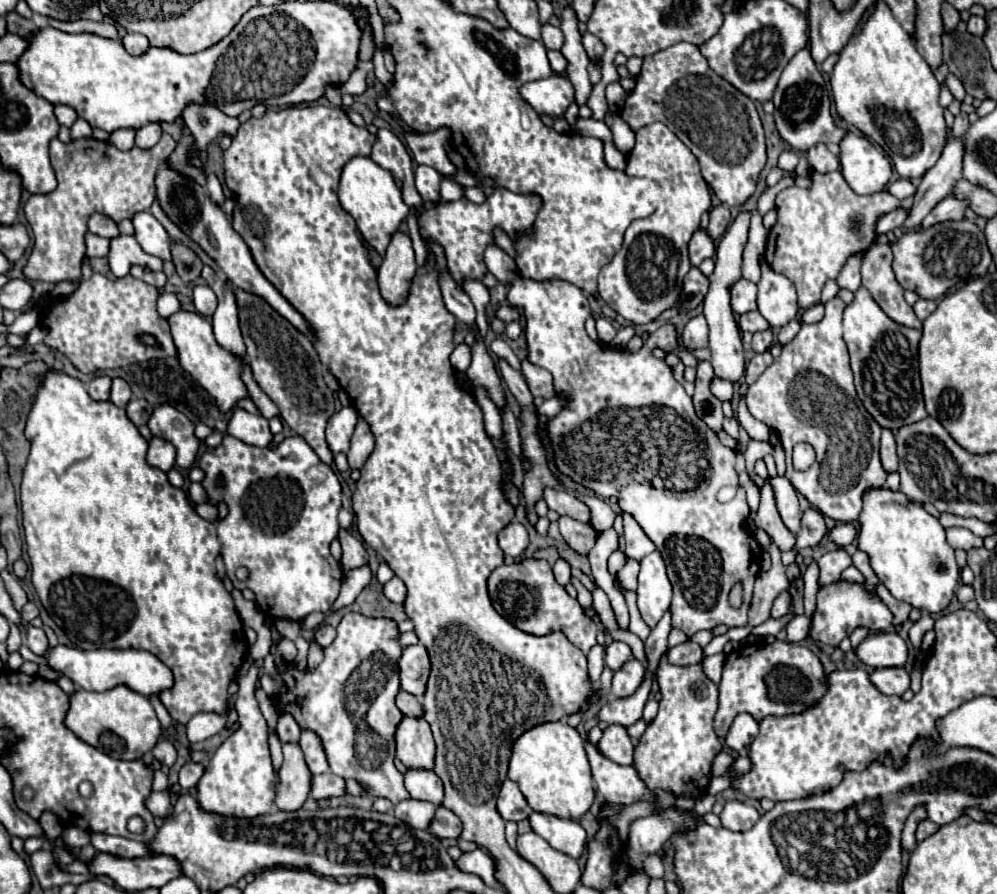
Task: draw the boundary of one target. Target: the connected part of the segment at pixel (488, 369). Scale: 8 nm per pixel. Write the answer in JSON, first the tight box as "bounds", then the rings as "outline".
{"bounds":[466,339,506,409],"outline":[[[478,339],[476,345],[472,345],[472,365],[468,367],[466,375],[472,385],[484,385],[490,391],[490,397],[494,399],[498,409],[506,403],[502,381],[496,373],[496,365],[494,365],[486,345],[482,345],[482,339]]]}

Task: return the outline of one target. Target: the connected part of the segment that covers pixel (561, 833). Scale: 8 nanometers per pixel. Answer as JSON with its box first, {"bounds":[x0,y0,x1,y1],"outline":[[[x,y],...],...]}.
{"bounds":[528,813,586,859],"outline":[[[532,813],[528,819],[532,831],[544,837],[556,851],[562,851],[572,859],[578,859],[586,851],[586,831],[578,821],[544,813]]]}

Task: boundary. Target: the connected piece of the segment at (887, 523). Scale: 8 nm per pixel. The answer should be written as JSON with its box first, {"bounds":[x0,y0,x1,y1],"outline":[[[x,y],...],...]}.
{"bounds":[858,487,960,613],"outline":[[[870,487],[862,495],[862,513],[858,523],[858,549],[870,557],[874,573],[892,593],[892,597],[906,601],[912,607],[920,607],[924,613],[938,613],[948,607],[960,579],[960,569],[954,559],[954,549],[946,543],[944,527],[936,517],[932,517],[922,505],[910,501],[900,489],[892,491],[888,487]]]}

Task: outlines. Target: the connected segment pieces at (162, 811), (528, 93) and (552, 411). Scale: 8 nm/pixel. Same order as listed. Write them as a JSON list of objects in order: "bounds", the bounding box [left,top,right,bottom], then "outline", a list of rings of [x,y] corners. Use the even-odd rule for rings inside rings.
[{"bounds":[146,791,172,817],"outline":[[[152,791],[152,795],[148,797],[148,801],[146,801],[146,807],[150,809],[150,813],[154,815],[154,817],[168,817],[170,813],[172,813],[172,803],[170,803],[170,795],[168,795],[168,791],[162,791],[162,793],[156,793],[156,791]]]},{"bounds":[520,75,574,117],"outline":[[[556,75],[556,79],[524,83],[520,87],[520,95],[540,117],[562,117],[568,105],[574,101],[574,87],[564,75]]]},{"bounds":[538,397,564,417],"outline":[[[552,397],[552,399],[544,401],[544,403],[538,407],[538,413],[544,415],[544,417],[554,417],[562,407],[564,407],[564,401],[562,401],[560,397]]]}]

